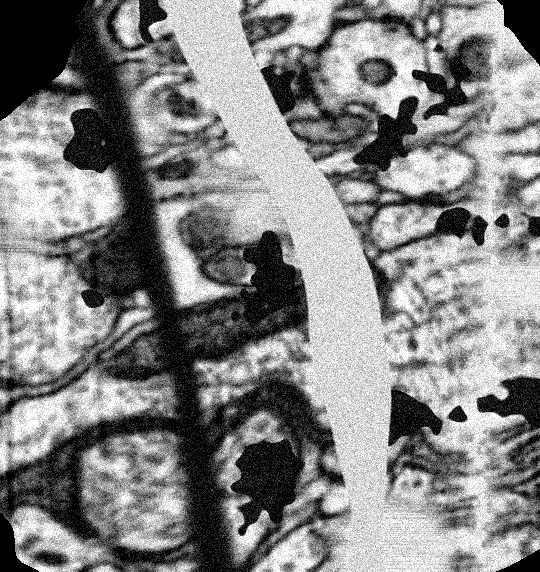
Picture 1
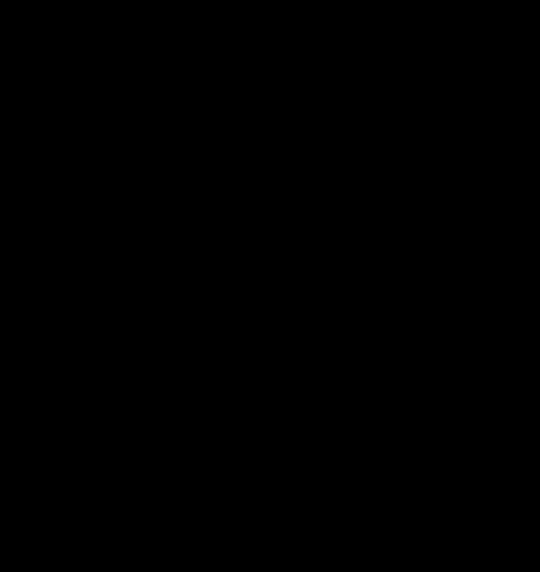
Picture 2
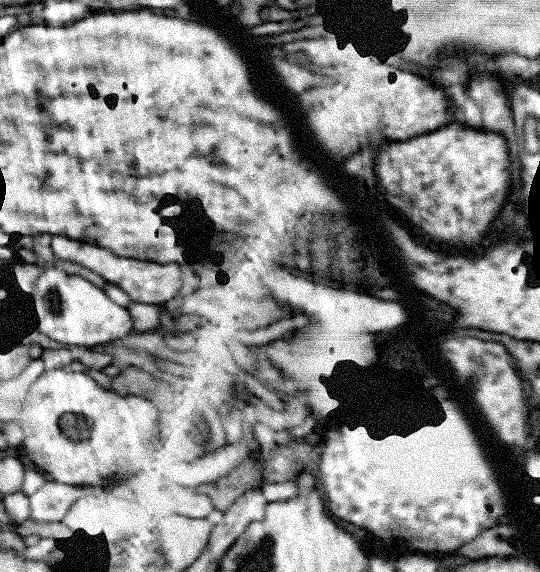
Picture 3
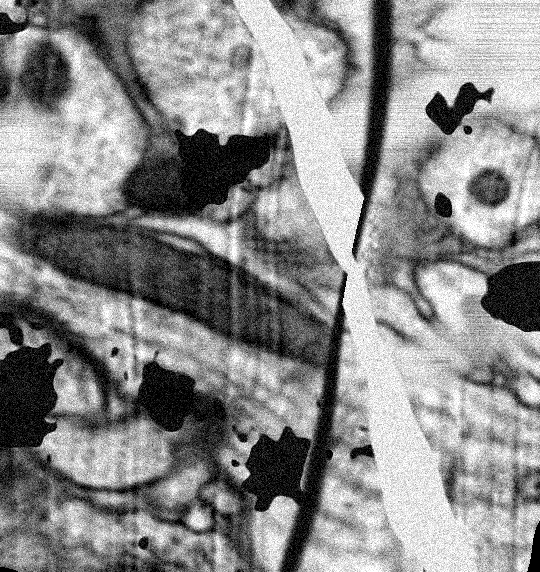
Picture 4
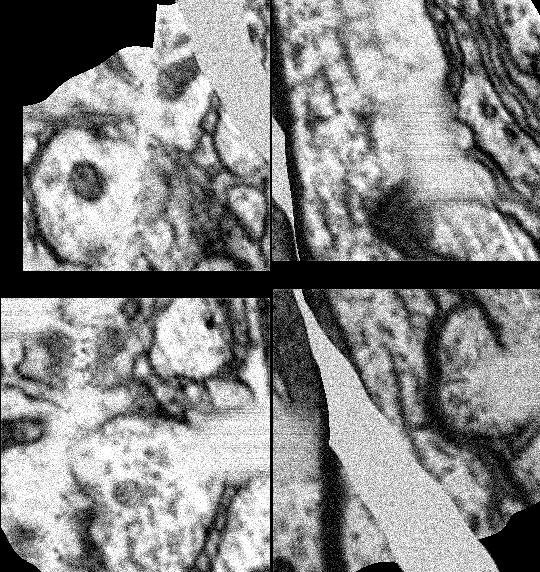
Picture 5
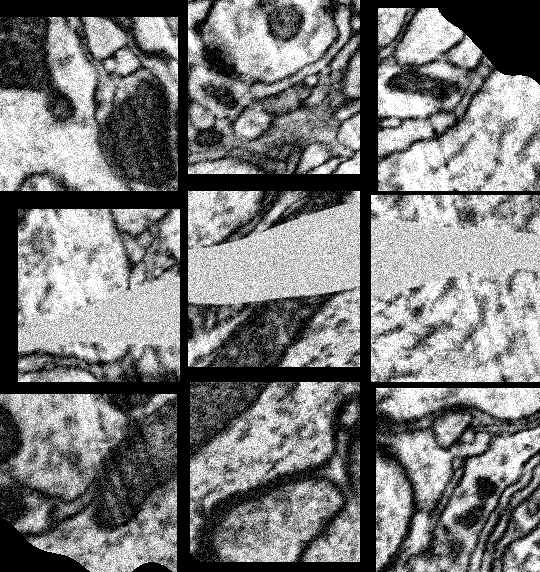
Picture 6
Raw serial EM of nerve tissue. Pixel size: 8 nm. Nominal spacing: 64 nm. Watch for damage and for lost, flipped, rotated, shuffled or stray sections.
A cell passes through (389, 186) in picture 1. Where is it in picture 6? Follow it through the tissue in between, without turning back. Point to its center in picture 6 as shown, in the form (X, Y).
(388, 90)

